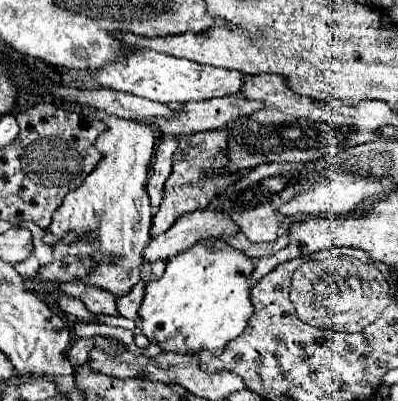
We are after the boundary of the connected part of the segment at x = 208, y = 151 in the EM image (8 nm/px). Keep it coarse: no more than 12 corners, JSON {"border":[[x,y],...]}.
{"border":[[226,127],[178,137],[154,237],[244,175],[224,171]]}

